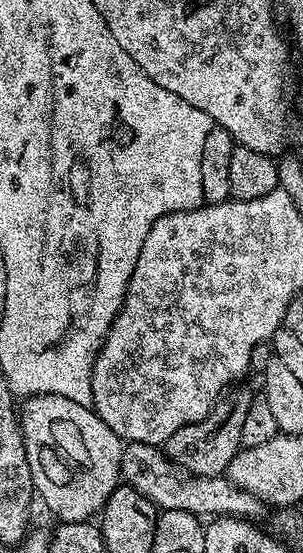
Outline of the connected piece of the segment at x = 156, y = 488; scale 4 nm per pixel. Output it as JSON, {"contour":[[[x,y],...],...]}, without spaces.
{"contour":[[[131,441],[122,446],[121,480],[132,486],[140,495],[144,495],[159,510],[188,511],[195,513],[199,519],[216,517],[241,517],[258,519],[264,503],[256,495],[236,487],[229,476],[213,477],[212,475],[192,475],[192,471],[184,471],[172,459],[168,459],[159,446]]]}

